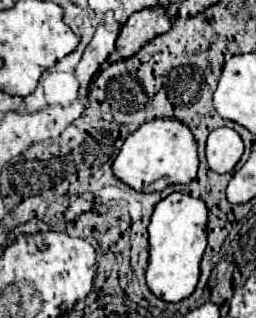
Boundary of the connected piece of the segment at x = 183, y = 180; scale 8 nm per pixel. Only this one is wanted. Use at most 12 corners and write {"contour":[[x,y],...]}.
{"contour":[[177,118],[127,136],[113,174],[155,192],[197,176],[197,142]]}

